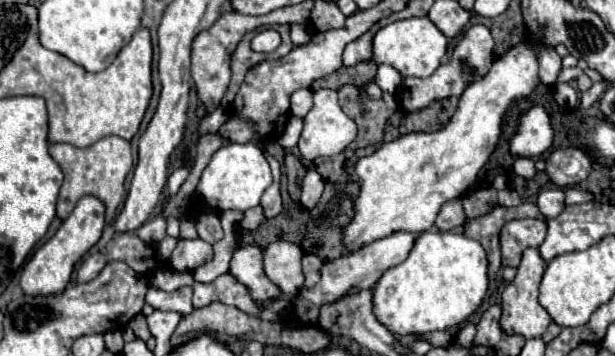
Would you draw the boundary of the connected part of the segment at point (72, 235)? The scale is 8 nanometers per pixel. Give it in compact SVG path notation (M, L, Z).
M83 196L75 210L69 214L69 218L59 226L53 238L49 238L43 246L35 250L31 260L23 266L21 272L21 290L27 296L51 296L51 294L61 294L71 278L71 272L75 264L81 260L81 256L101 238L103 226L105 226L105 206L101 200L93 196Z

